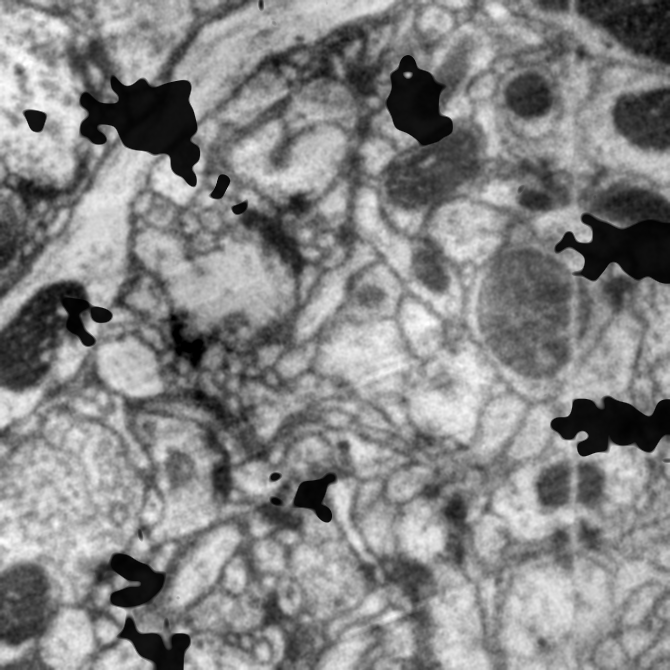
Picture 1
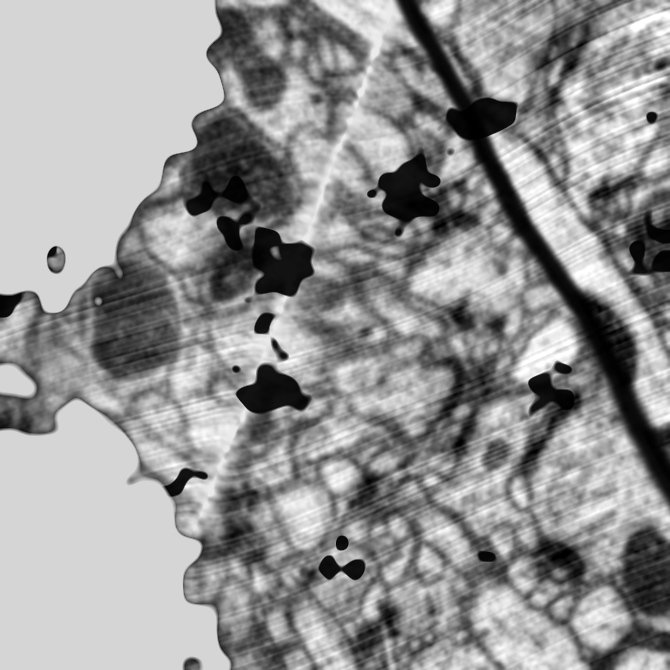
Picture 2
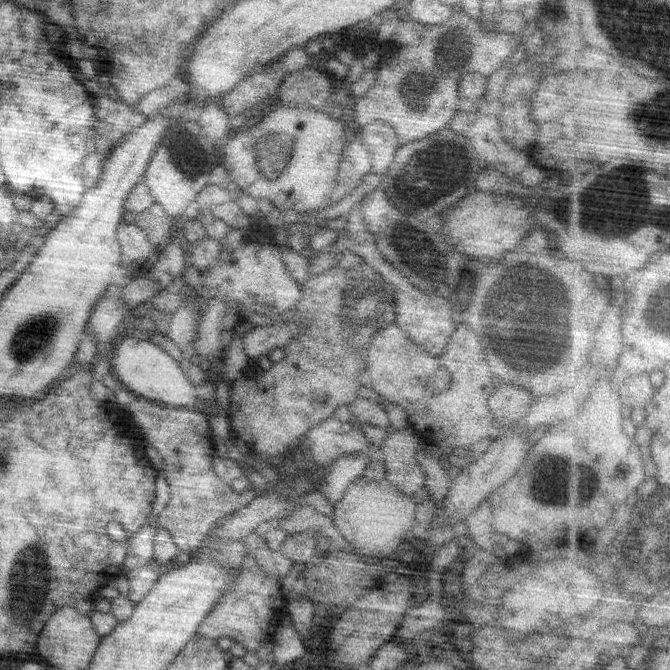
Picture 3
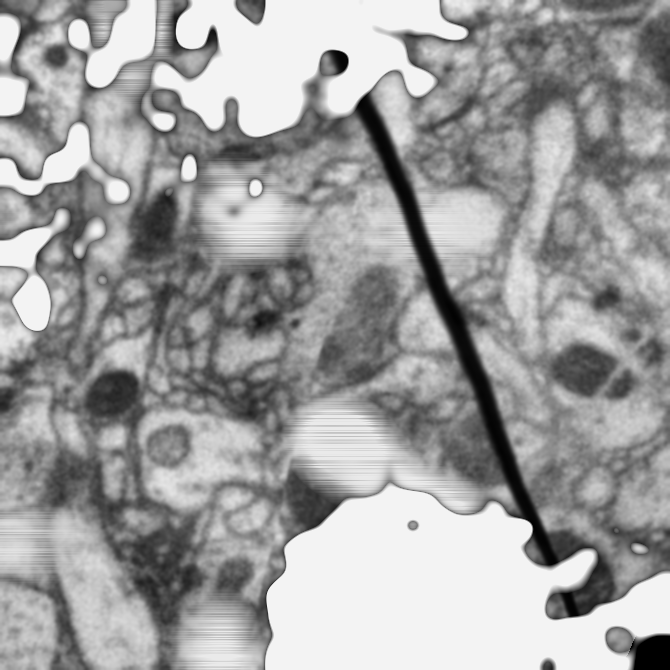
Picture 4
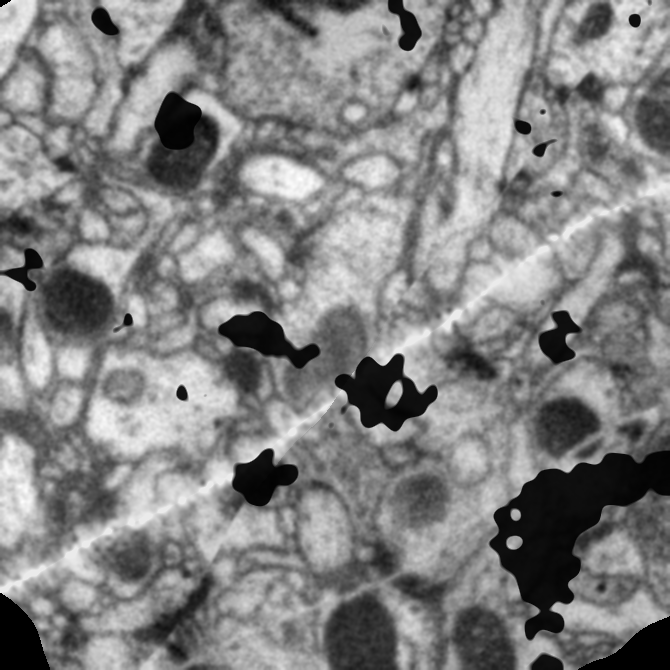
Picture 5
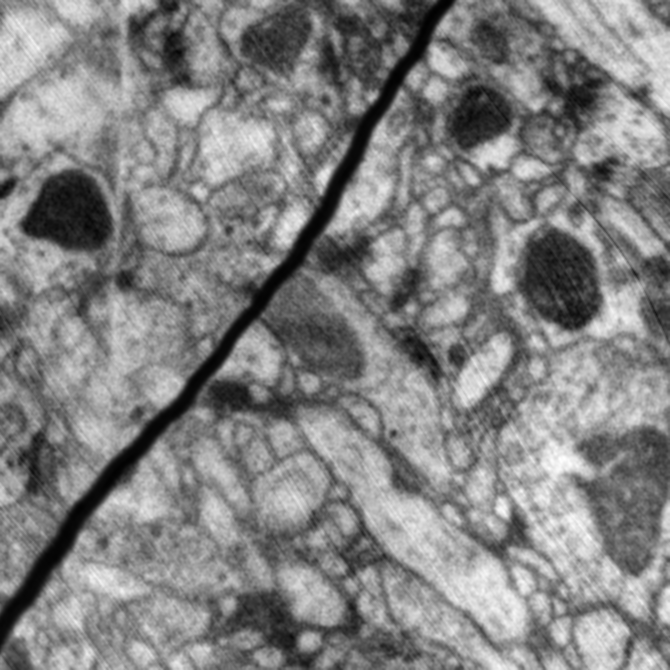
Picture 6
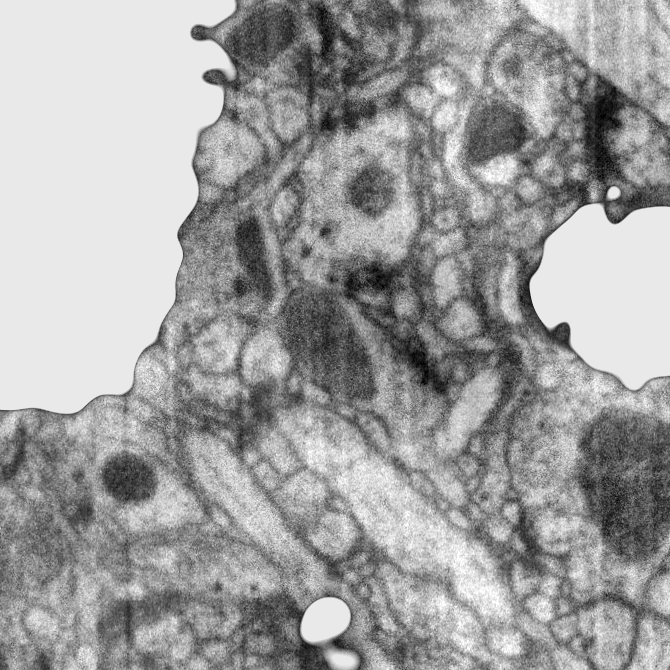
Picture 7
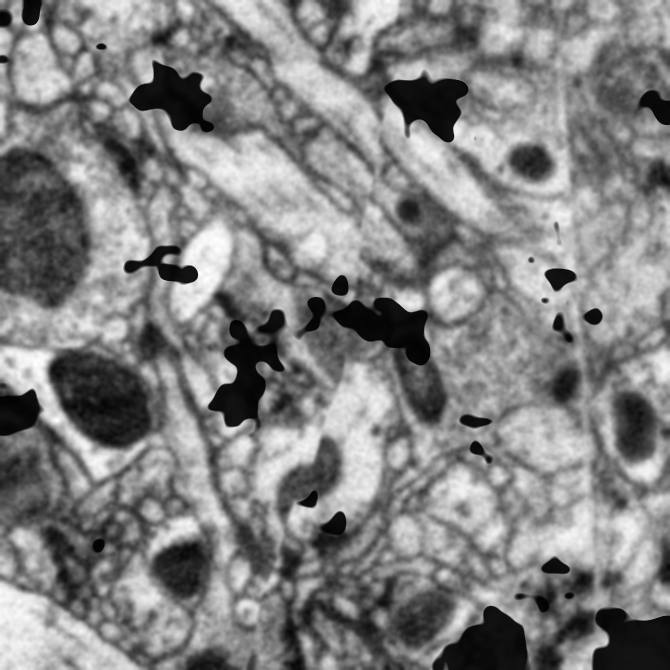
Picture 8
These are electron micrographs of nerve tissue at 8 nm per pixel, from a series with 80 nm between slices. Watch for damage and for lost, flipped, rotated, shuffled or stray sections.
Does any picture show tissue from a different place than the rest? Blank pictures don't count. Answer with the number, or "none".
none

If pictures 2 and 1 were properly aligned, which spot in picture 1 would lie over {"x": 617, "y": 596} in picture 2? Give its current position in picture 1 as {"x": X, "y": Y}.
{"x": 55, "y": 619}

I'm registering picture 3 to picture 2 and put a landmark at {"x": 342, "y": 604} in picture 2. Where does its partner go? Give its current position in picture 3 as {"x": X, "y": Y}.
{"x": 332, "y": 605}

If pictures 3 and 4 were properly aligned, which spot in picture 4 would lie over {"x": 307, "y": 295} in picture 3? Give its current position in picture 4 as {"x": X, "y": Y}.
{"x": 289, "y": 357}

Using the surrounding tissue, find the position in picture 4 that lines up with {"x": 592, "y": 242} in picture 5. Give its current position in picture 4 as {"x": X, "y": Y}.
{"x": 530, "y": 158}

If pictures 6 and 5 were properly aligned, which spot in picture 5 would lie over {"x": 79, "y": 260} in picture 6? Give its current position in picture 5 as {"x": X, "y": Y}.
{"x": 401, "y": 614}

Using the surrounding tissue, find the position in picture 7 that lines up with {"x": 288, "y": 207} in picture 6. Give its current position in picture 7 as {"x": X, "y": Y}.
{"x": 275, "y": 198}

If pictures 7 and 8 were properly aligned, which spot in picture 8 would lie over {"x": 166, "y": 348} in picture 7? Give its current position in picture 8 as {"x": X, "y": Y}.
{"x": 506, "y": 296}

